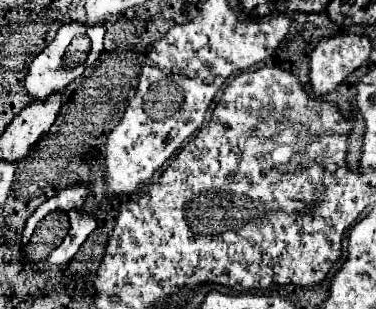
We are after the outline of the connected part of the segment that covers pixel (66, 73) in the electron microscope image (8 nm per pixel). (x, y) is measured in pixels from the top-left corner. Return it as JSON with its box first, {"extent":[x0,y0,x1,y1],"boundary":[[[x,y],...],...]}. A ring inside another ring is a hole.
{"extent":[23,22,105,102],"boundary":[[[71,22],[71,24],[61,26],[59,32],[57,32],[57,36],[55,36],[55,40],[53,40],[51,44],[47,44],[45,50],[43,50],[41,54],[37,54],[37,56],[33,58],[33,62],[29,64],[27,76],[25,76],[25,80],[23,80],[23,88],[27,88],[29,98],[35,100],[35,102],[41,102],[41,100],[47,100],[53,92],[63,92],[75,78],[79,78],[79,76],[83,74],[85,68],[91,66],[91,64],[99,58],[99,54],[101,54],[101,50],[103,50],[103,36],[105,36],[105,28],[103,28],[103,26],[85,26],[85,24],[79,24],[79,22]],[[79,34],[87,34],[89,40],[91,40],[91,48],[87,60],[85,60],[85,64],[75,66],[73,70],[63,68],[63,54],[65,54],[65,50],[67,50],[67,46],[71,44],[71,40],[73,40],[75,36],[79,36]]]}

